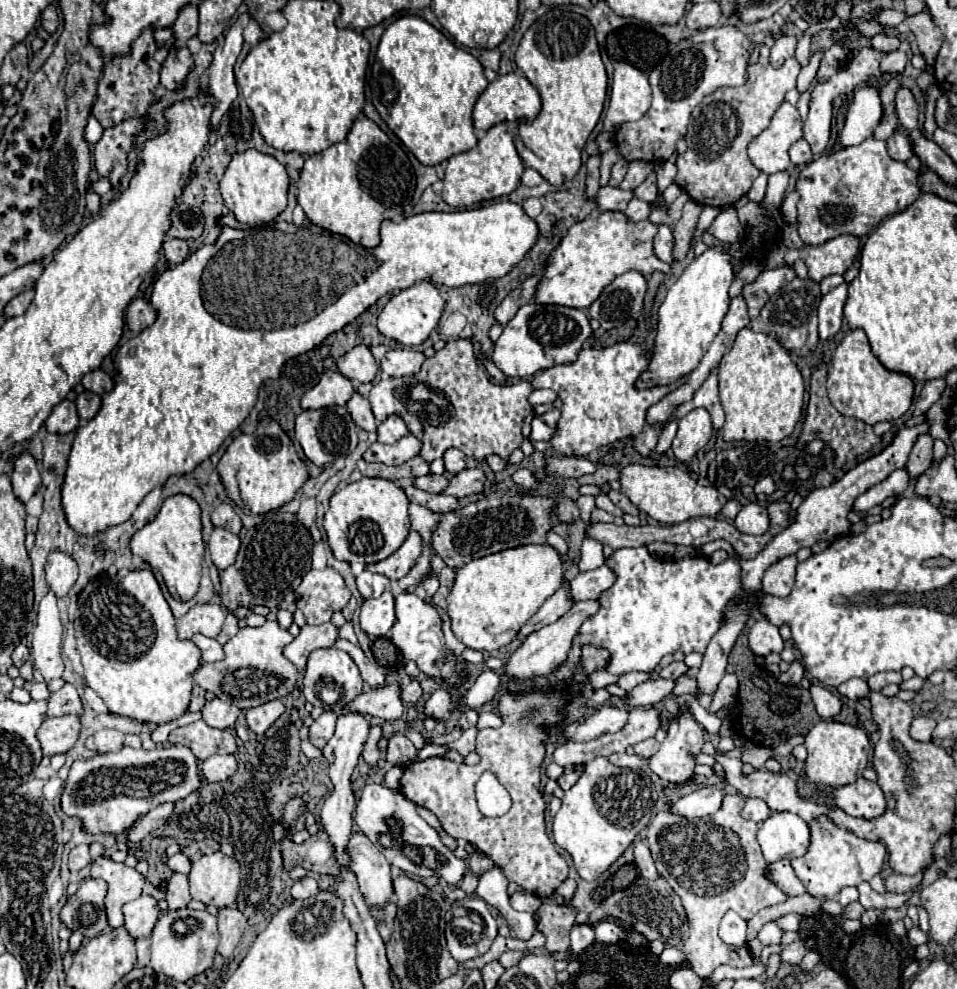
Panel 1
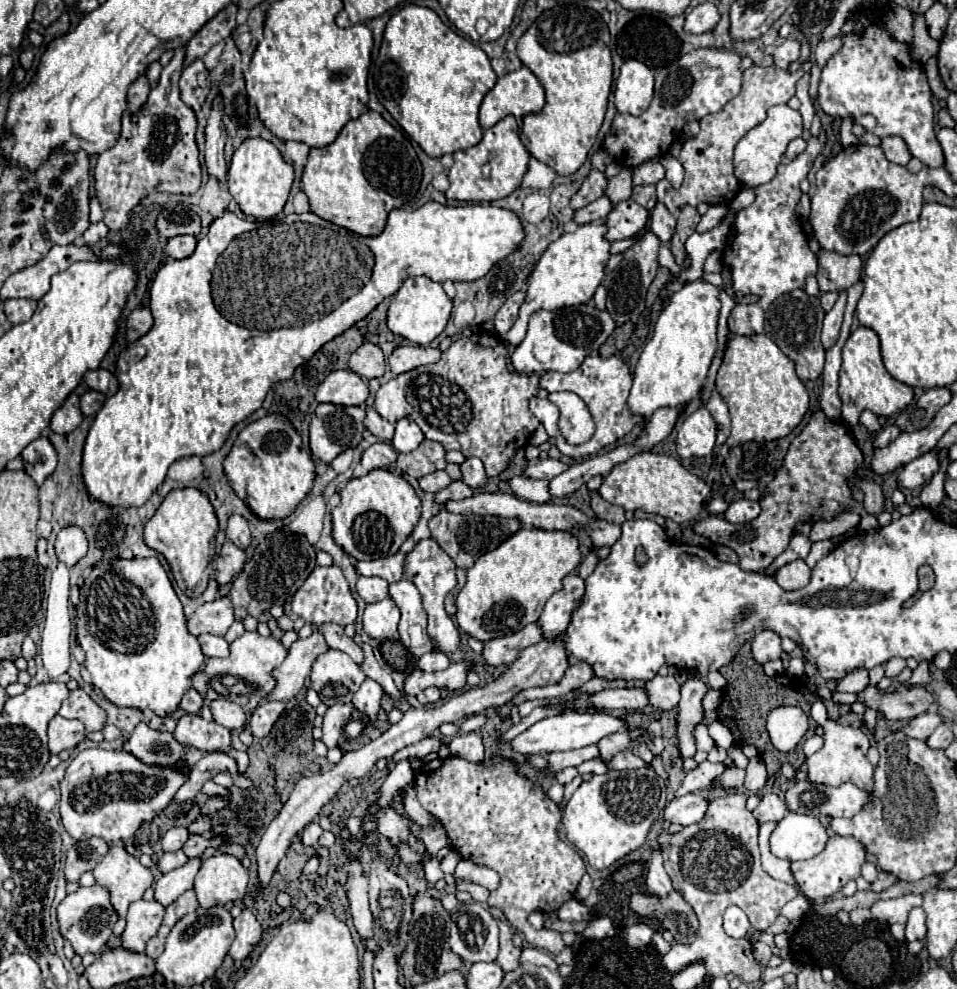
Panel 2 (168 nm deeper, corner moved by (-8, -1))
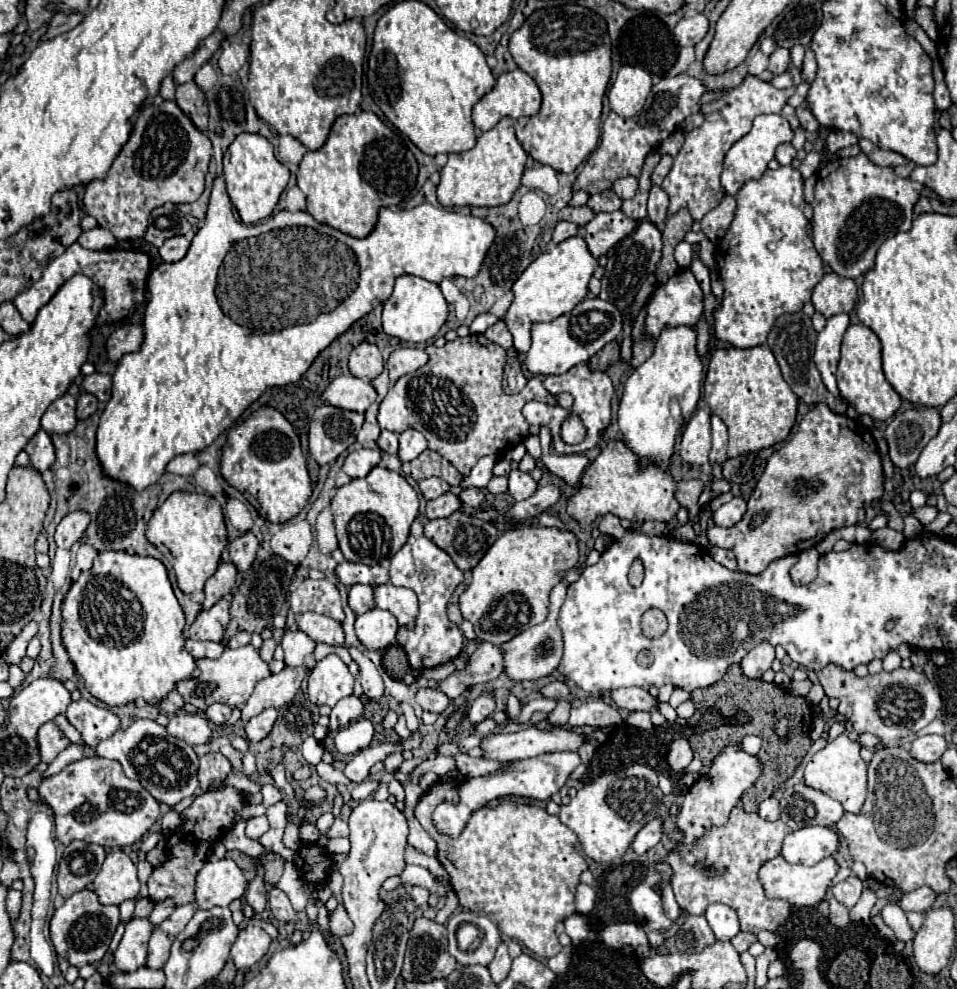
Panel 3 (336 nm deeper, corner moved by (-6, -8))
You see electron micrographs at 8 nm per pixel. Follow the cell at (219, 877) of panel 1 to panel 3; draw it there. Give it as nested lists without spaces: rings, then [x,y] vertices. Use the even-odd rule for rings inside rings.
[[[233,860],[207,862],[195,880],[195,902],[199,910],[211,910],[213,906],[229,906],[245,892],[245,876]]]

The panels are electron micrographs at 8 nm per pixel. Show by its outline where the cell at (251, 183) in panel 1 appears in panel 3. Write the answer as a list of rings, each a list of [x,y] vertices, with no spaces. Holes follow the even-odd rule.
[[[243,134],[233,140],[223,158],[223,178],[227,192],[243,224],[255,224],[275,210],[281,192],[289,182],[289,168],[275,158],[275,148],[259,134]]]

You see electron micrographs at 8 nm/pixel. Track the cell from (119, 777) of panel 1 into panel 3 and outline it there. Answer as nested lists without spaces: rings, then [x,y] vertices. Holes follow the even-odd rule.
[[[101,756],[81,758],[65,766],[59,774],[43,780],[39,796],[53,808],[55,834],[63,846],[69,846],[73,840],[93,842],[103,848],[131,846],[159,818],[159,802],[139,780],[127,778],[117,760]]]

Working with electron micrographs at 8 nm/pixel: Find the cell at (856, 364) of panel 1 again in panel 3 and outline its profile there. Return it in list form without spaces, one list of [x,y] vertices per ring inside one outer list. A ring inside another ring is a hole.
[[[853,324],[847,328],[841,342],[841,360],[837,368],[837,386],[843,398],[847,398],[855,410],[863,416],[869,414],[873,420],[889,420],[901,406],[901,396],[891,388],[881,370],[881,342],[877,334],[863,326]]]

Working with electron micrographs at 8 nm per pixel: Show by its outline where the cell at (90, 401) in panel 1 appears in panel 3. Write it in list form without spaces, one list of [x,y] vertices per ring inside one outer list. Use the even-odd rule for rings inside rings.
[[[81,392],[81,396],[77,398],[77,418],[79,418],[79,420],[89,418],[91,414],[97,412],[97,408],[99,408],[99,400],[97,400],[93,394]]]

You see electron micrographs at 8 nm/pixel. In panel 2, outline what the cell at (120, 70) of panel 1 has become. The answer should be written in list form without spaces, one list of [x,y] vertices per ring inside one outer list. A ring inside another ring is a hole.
[[[139,77],[131,87],[129,87],[129,107],[127,107],[127,113],[135,113],[145,101],[147,101],[147,95],[149,95],[149,81],[147,77]]]

